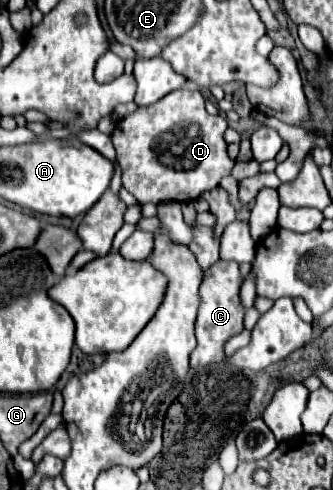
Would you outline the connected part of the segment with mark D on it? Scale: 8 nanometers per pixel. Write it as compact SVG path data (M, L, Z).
M176 89L164 95L160 101L138 107L134 115L126 115L116 123L112 131L112 143L122 167L122 185L138 199L138 203L164 203L164 201L194 201L202 193L214 189L224 175L230 173L234 161L226 153L226 119L222 115L210 115L204 107L204 97L198 89Z

